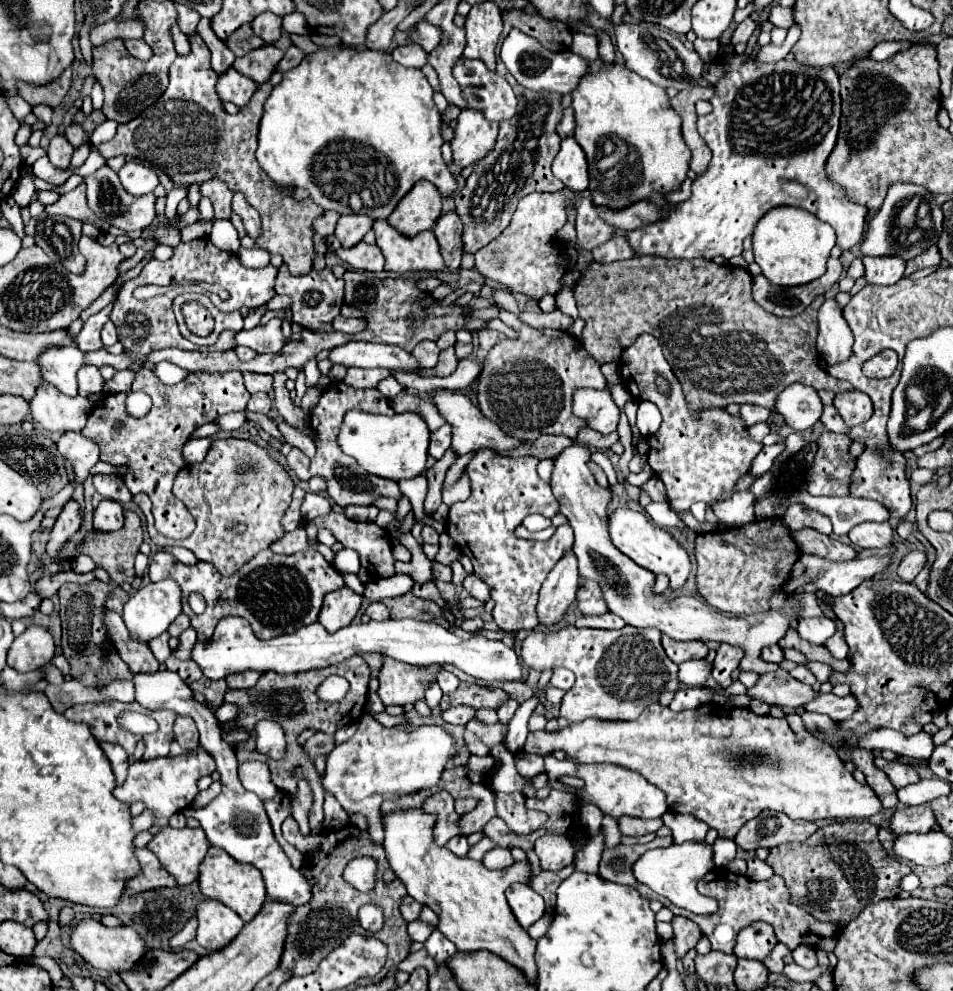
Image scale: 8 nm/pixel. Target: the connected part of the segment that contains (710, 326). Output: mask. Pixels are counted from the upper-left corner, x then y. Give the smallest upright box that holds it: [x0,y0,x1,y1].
[574,256,854,416]

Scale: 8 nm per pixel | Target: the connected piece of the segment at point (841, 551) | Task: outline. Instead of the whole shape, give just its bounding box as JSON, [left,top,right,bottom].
[792,528,856,562]

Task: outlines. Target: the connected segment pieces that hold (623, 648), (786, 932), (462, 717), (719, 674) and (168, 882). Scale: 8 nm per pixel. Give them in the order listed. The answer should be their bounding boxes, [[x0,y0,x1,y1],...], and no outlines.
[[520,626,678,722],[662,872,836,954],[440,706,478,724],[712,644,744,688],[126,848,176,892]]

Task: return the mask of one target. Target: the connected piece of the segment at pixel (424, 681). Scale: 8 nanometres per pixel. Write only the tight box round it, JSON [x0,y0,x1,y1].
[378,656,444,704]

